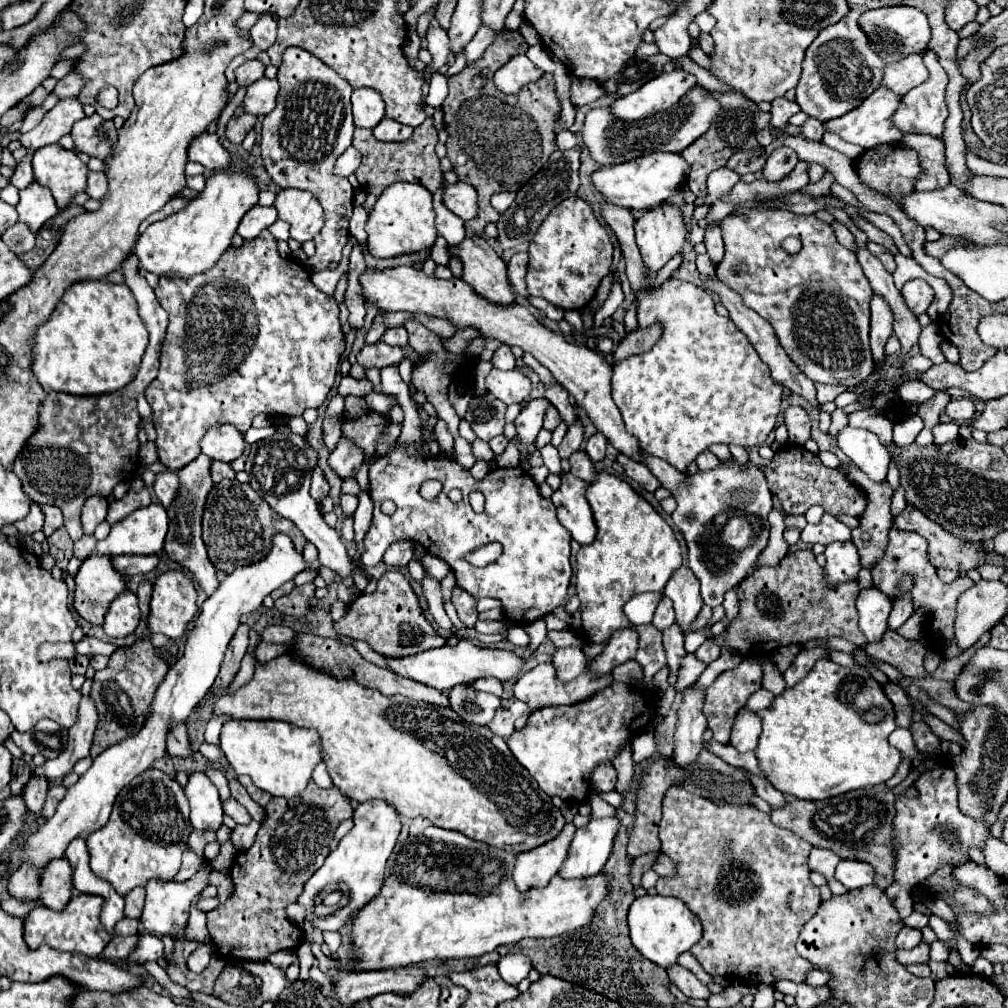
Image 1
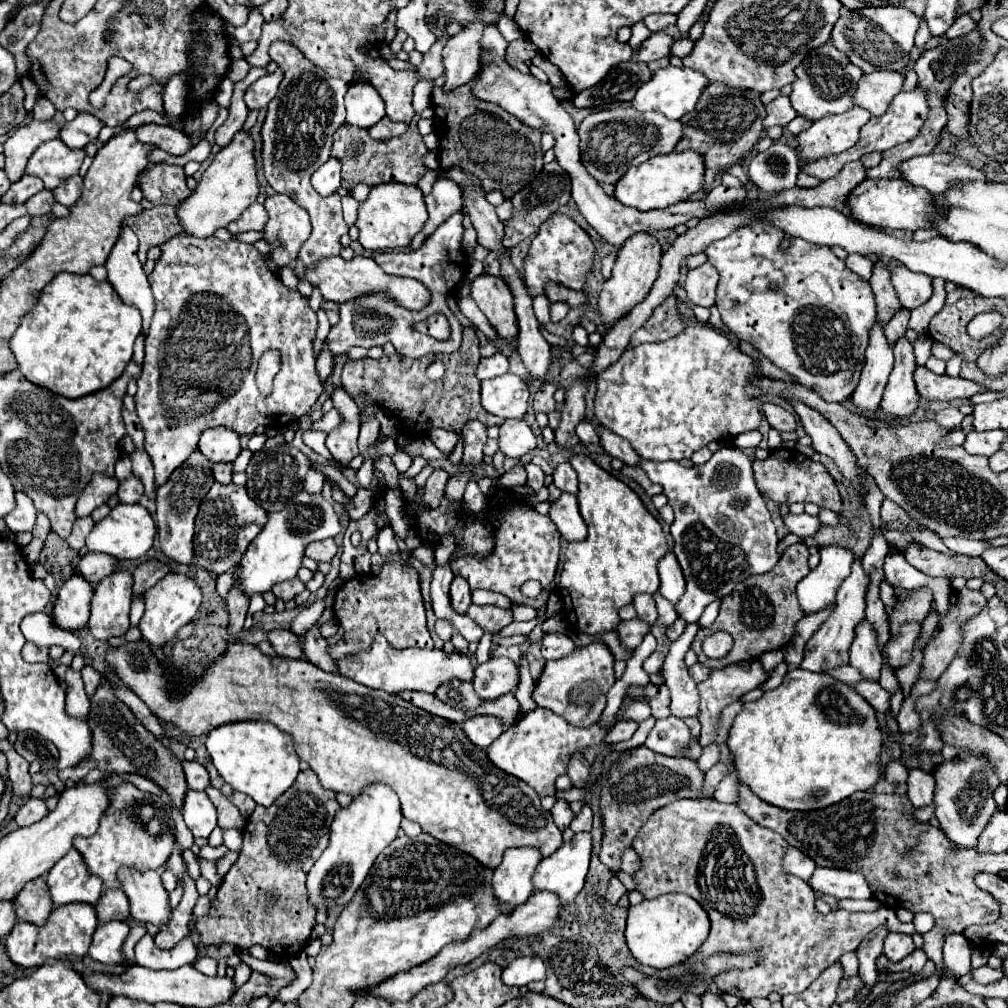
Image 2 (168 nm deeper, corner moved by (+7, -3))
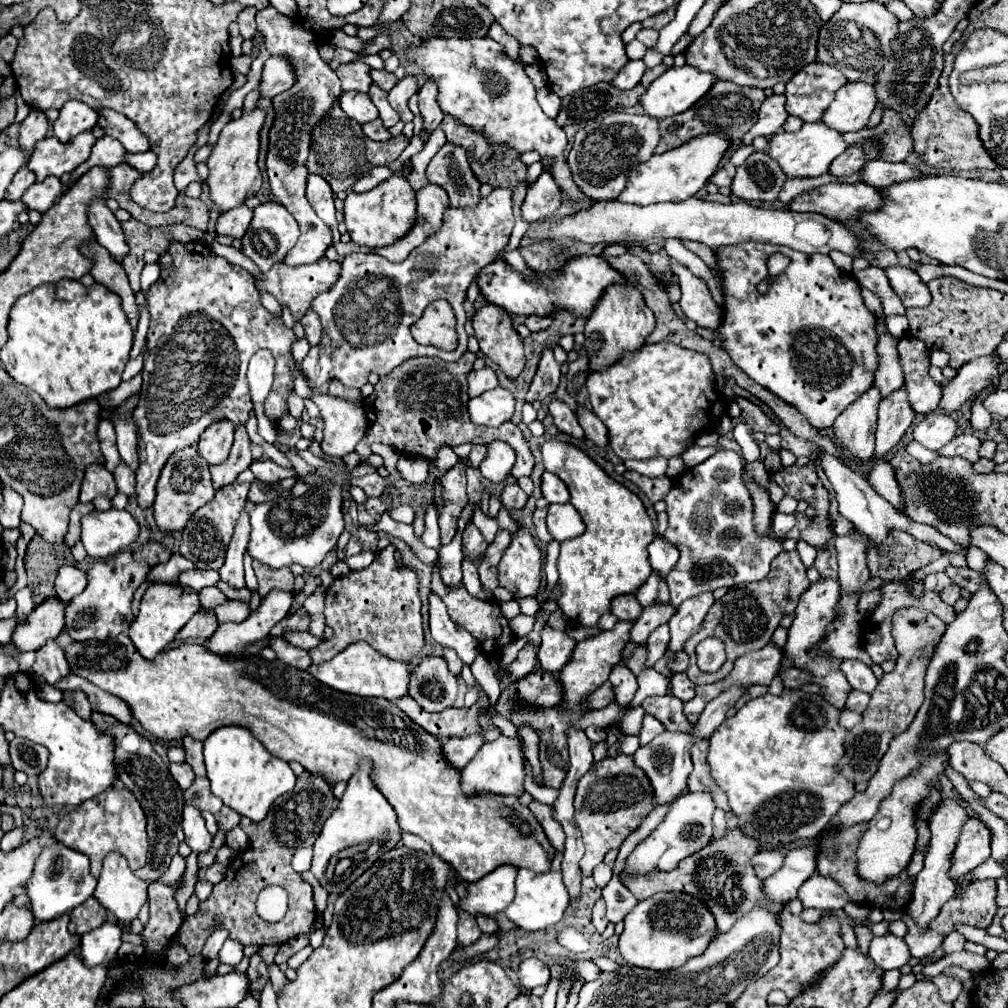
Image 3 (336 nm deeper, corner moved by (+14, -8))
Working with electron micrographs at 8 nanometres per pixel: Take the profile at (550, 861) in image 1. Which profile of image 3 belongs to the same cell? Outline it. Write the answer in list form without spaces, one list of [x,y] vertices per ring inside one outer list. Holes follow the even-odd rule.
[[[502,865],[500,869],[494,869],[480,881],[470,883],[468,895],[456,903],[458,909],[466,911],[472,917],[484,915],[494,917],[502,913],[512,903],[512,885],[516,879],[516,869],[512,865]]]

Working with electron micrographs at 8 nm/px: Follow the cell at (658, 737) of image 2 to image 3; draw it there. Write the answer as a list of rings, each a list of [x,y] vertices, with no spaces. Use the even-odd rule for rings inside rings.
[[[644,715],[644,719],[642,719],[642,729],[640,729],[640,745],[646,745],[648,741],[652,741],[652,737],[656,737],[656,735],[660,735],[664,731],[664,725],[656,719],[656,717],[652,717],[652,715]]]

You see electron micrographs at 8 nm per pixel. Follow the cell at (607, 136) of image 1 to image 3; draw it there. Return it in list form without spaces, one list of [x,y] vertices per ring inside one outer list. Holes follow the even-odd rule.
[[[610,113],[604,119],[592,119],[588,123],[582,125],[582,129],[576,133],[574,139],[574,147],[568,155],[568,167],[572,173],[572,179],[576,183],[576,187],[590,197],[592,201],[616,201],[618,195],[624,191],[626,181],[630,171],[648,161],[654,153],[654,147],[660,141],[660,133],[658,133],[658,125],[656,119],[648,117],[648,115],[630,115],[630,113]]]

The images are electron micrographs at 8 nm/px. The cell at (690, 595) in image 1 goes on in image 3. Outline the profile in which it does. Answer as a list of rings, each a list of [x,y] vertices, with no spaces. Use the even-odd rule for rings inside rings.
[[[656,535],[654,541],[648,545],[650,553],[650,565],[654,571],[658,571],[662,577],[666,577],[672,569],[672,565],[678,561],[678,549],[664,537]]]

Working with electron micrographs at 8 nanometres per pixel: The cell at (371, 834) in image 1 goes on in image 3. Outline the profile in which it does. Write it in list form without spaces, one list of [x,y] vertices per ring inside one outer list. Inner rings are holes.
[[[364,757],[360,761],[358,771],[348,781],[346,791],[338,801],[338,807],[328,817],[314,843],[312,873],[330,893],[342,893],[346,885],[354,883],[376,859],[380,859],[384,853],[394,849],[400,839],[400,825],[396,819],[396,811],[386,801],[386,797],[376,789],[370,771],[372,771],[372,761]],[[368,825],[374,825],[374,829],[368,829]],[[328,867],[336,869],[334,881],[326,877]]]

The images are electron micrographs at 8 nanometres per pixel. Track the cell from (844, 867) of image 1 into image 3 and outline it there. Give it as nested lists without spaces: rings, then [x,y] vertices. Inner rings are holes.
[[[812,875],[802,887],[798,889],[798,899],[802,901],[804,909],[832,909],[838,911],[848,903],[848,897],[836,881],[828,881],[828,877]]]

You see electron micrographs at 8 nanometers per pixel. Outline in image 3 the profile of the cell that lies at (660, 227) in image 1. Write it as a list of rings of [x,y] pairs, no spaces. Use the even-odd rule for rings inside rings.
[[[626,281],[624,285],[612,285],[598,301],[594,313],[588,317],[584,329],[584,349],[588,355],[590,373],[604,371],[610,365],[618,363],[626,353],[636,353],[646,345],[646,337],[654,331],[654,313],[646,307],[642,293]]]

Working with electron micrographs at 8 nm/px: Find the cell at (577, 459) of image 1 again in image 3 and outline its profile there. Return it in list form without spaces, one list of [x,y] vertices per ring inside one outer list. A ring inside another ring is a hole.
[[[546,471],[542,475],[542,497],[548,503],[566,503],[570,499],[570,493],[564,481],[560,481],[560,477]]]

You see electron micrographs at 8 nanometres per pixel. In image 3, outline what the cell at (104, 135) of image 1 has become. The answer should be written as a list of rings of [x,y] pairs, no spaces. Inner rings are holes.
[[[68,101],[60,109],[60,117],[54,121],[54,135],[66,143],[78,133],[90,131],[96,125],[96,119],[98,113],[92,107],[82,101]]]

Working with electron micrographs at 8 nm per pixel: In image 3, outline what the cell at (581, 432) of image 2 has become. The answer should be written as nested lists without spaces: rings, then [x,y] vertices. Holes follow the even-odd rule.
[[[552,399],[550,405],[548,405],[548,413],[554,417],[554,423],[556,427],[566,433],[566,435],[572,435],[576,439],[582,439],[584,437],[584,431],[580,427],[580,423],[576,421],[576,413],[560,399]]]

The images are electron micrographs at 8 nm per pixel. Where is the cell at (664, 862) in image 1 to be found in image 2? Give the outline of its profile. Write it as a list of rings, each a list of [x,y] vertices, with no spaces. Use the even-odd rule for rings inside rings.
[[[627,848],[627,852],[623,852],[621,870],[627,872],[627,874],[635,874],[641,866],[643,866],[643,860],[637,856],[637,852],[633,848]]]

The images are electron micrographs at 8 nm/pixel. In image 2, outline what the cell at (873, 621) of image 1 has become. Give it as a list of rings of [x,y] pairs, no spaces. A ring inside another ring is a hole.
[[[863,620],[855,628],[855,640],[851,644],[851,666],[859,668],[869,680],[879,680],[881,652],[877,646],[877,632],[869,620]]]

